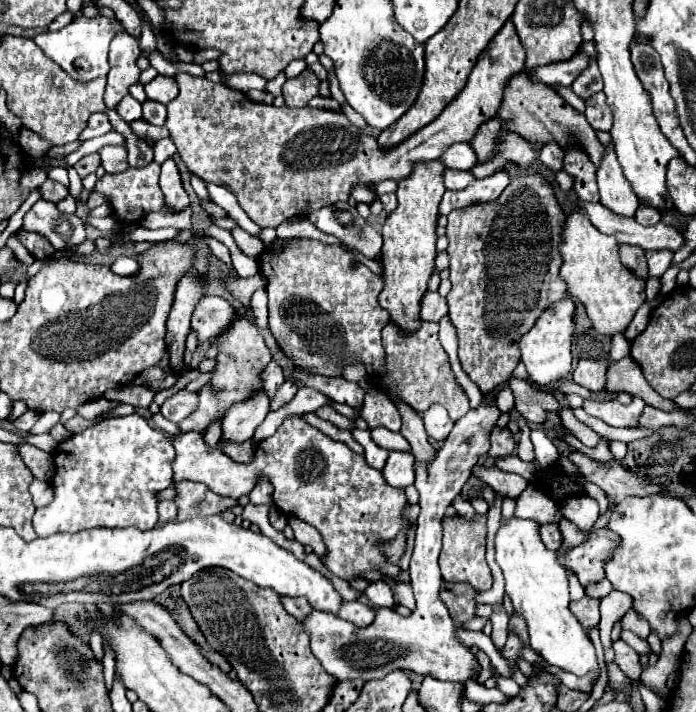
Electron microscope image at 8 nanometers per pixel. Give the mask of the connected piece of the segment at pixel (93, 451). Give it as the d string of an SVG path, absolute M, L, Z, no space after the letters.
M136 413L132 415L126 415L126 417L118 417L118 419L106 419L106 421L100 421L92 427L88 427L86 431L82 433L76 433L74 437L68 437L66 441L62 441L58 445L58 449L54 451L54 465L56 465L56 473L52 477L52 489L54 489L54 499L46 505L46 507L40 507L36 509L34 513L34 531L40 535L40 537L48 537L48 535L54 535L54 533L60 533L60 531L68 531L68 533L76 533L76 531L82 531L82 529L92 529L92 527L136 527L140 531L146 531L146 529L154 529L156 523L158 523L158 493L164 491L166 487L172 485L172 461L174 461L174 447L172 447L172 441L162 433L162 431L156 431L148 425L148 421Z

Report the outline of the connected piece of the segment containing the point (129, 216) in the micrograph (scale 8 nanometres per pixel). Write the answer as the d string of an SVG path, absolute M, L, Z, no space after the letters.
M152 161L152 163L148 163L146 167L140 167L140 169L130 167L124 173L116 173L116 175L106 173L96 183L96 191L110 197L110 205L112 205L116 217L122 221L122 225L132 225L152 211L162 211L162 213L166 211L164 195L162 195L160 185L158 185L158 175L160 175L160 167L158 167L158 163Z

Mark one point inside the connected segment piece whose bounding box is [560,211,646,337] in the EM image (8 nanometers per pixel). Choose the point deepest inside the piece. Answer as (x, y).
(610, 293)

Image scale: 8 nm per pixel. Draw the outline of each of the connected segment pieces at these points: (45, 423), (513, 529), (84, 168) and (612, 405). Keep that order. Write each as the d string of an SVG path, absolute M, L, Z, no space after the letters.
M45 412L30 430L30 434L48 433L50 429L60 421L60 414L56 412Z
M512 517L508 523L502 523L498 533L496 533L496 563L504 571L506 595L510 597L510 601L514 605L514 611L526 621L526 627L528 627L528 633L530 633L530 647L536 653L540 653L550 665L556 665L556 667L560 667L568 673L574 673L578 677L582 677L586 673L592 673L594 675L592 683L596 683L600 679L602 669L598 665L592 641L588 639L586 631L582 629L582 625L578 623L574 613L568 609L568 605L570 605L570 599L568 599L568 573L560 565L558 553L544 547L538 529L540 529L540 525L534 523L534 521Z
M92 153L92 155L82 157L82 159L80 159L80 161L74 165L74 169L76 169L76 171L78 171L78 175L84 179L86 175L96 173L98 165L100 165L100 157L98 157L98 153Z
M634 397L630 405L622 405L618 401L600 403L588 399L584 403L584 411L602 419L610 427L638 427L638 417L642 415L644 405L646 403L640 397Z

